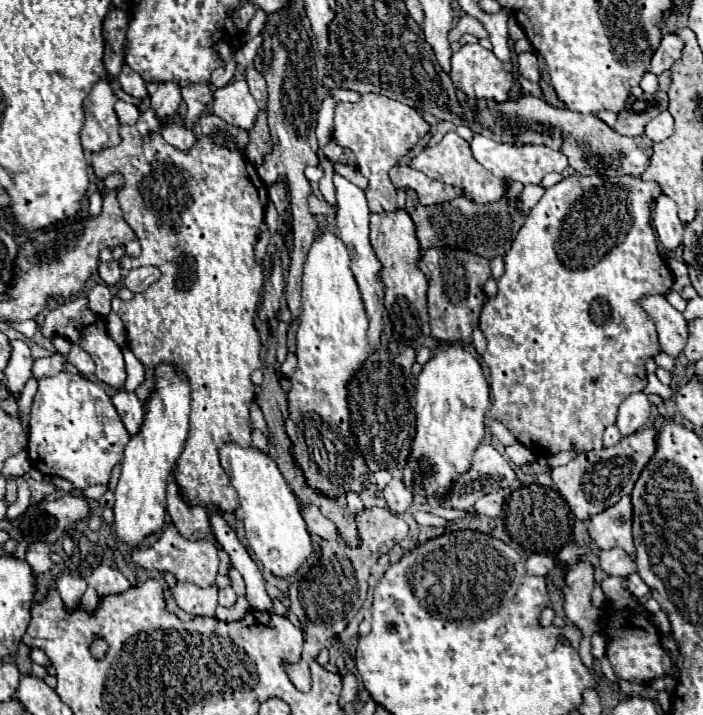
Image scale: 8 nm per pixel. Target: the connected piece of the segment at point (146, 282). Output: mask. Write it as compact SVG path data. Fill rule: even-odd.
M137 267L131 269L125 277L125 287L129 287L133 293L145 291L151 283L155 283L161 277L161 271L157 267Z

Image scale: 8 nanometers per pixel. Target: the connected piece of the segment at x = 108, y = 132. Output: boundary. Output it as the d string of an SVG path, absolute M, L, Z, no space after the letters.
M105 77L93 87L89 97L85 99L85 125L81 129L81 145L85 153L95 153L121 143L119 119L113 111L115 101L117 97L113 93L113 85Z

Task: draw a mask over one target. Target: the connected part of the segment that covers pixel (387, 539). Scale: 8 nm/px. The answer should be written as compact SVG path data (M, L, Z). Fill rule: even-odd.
M379 507L365 509L361 515L355 517L355 521L357 521L359 537L363 541L361 547L357 549L347 547L341 535L335 541L321 543L319 563L313 565L311 571L301 581L295 581L289 587L289 601L291 601L289 611L299 617L303 639L305 639L303 663L289 667L289 679L299 691L311 689L309 663L315 661L323 643L343 633L347 623L361 609L367 595L367 577L371 565L375 565L383 553L387 553L395 543L399 543L407 535L407 523L399 515L393 515L389 509L379 509Z

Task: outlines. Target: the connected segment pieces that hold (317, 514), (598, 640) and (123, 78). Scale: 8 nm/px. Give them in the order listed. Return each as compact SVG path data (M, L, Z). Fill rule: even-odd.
M305 505L303 507L303 519L307 523L307 529L323 539L335 539L339 535L335 523L331 523L327 517L321 515L321 511L315 505Z
M599 631L591 637L591 643L593 643L593 657L601 659L605 655L605 635Z
M123 67L117 81L119 81L119 85L121 85L121 89L123 89L125 93L129 93L129 95L133 95L133 97L139 97L139 99L147 97L145 81L143 81L141 75L137 75L131 67Z

